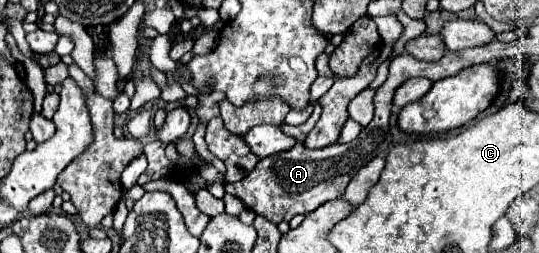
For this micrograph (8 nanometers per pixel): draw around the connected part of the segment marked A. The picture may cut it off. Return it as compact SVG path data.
M445 53L445 57L437 63L427 63L421 59L413 59L413 55L399 55L393 59L389 67L389 77L387 81L377 89L375 95L375 117L373 121L361 131L361 135L347 145L335 145L335 147L325 147L325 149L313 149L309 151L305 145L295 143L289 151L265 157L257 163L257 167L241 181L237 183L225 183L225 191L243 199L243 203L255 211L261 213L265 219L273 223L281 221L291 221L297 213L311 213L319 205L331 199L339 199L345 193L347 183L357 175L365 163L373 157L385 157L391 147L391 133L389 133L389 115L391 115L391 99L393 91L407 79L411 77L427 77L431 81L439 81L445 77L451 77L459 71L457 57L453 53Z

